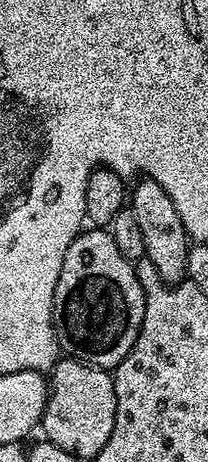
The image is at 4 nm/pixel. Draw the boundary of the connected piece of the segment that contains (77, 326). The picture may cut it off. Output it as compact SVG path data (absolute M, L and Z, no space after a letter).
M85 229L71 241L59 269L59 281L53 290L53 331L62 356L78 359L92 367L116 369L127 357L141 328L145 312L145 291L137 276L136 266L115 245L112 234L105 229Z

